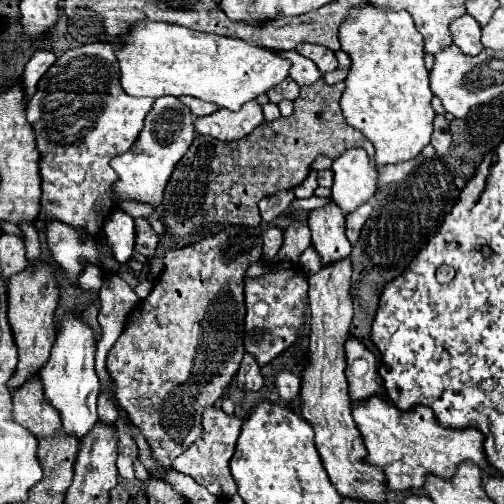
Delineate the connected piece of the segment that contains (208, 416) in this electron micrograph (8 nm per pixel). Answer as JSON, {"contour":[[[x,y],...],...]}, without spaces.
{"contour":[[[214,406],[207,407],[203,412],[203,434],[199,440],[195,440],[195,444],[191,444],[185,454],[177,456],[171,462],[171,468],[181,472],[181,474],[191,476],[198,484],[214,492],[220,498],[229,499],[237,494],[237,484],[231,475],[229,468],[229,460],[233,458],[235,452],[235,442],[240,435],[244,421],[235,414],[227,415],[221,408]]]}

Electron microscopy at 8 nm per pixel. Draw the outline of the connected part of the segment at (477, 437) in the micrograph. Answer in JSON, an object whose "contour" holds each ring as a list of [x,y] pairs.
{"contour":[[[373,396],[361,404],[353,404],[353,418],[367,446],[367,460],[373,466],[379,466],[385,470],[387,486],[391,490],[397,490],[397,492],[411,490],[411,488],[419,490],[423,488],[429,474],[449,480],[455,476],[457,466],[467,460],[479,466],[489,476],[501,476],[497,470],[491,468],[491,464],[485,458],[485,452],[483,452],[485,436],[481,430],[445,428],[439,424],[433,410],[429,408],[411,412],[409,416],[397,410],[389,400]]]}

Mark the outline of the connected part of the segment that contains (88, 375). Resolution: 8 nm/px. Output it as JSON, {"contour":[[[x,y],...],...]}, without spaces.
{"contour":[[[69,312],[61,318],[61,330],[53,344],[49,362],[41,368],[39,378],[43,384],[45,400],[59,412],[63,422],[63,432],[83,440],[97,422],[97,398],[101,394],[97,374],[95,374],[95,338],[89,324],[81,322],[77,314]]]}

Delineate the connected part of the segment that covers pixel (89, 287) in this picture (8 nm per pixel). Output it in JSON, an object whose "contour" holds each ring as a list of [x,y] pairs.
{"contour":[[[87,264],[83,274],[79,276],[81,292],[89,292],[89,294],[99,292],[101,284],[103,284],[103,272],[99,272],[99,268],[91,268],[91,264]]]}

